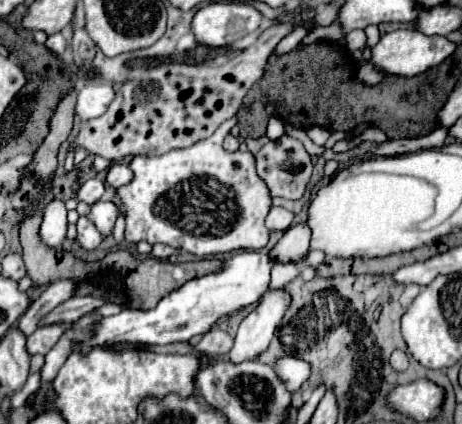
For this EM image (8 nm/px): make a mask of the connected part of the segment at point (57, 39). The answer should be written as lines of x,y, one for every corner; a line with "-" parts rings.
59,32
59,34
53,34
53,36
47,38
45,46
47,46
53,54
61,56
61,54
65,52
65,48
67,48
67,38
65,38
65,34
61,34
61,32

